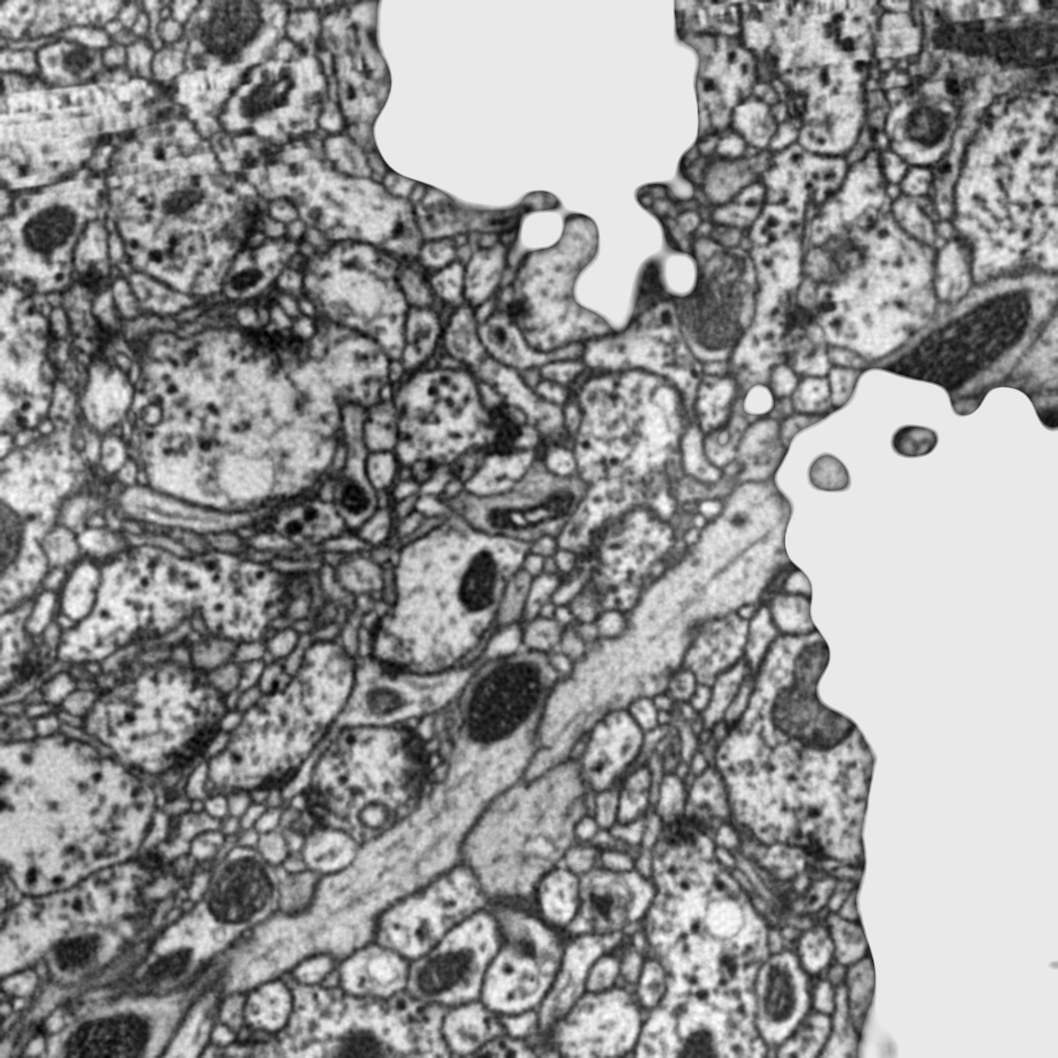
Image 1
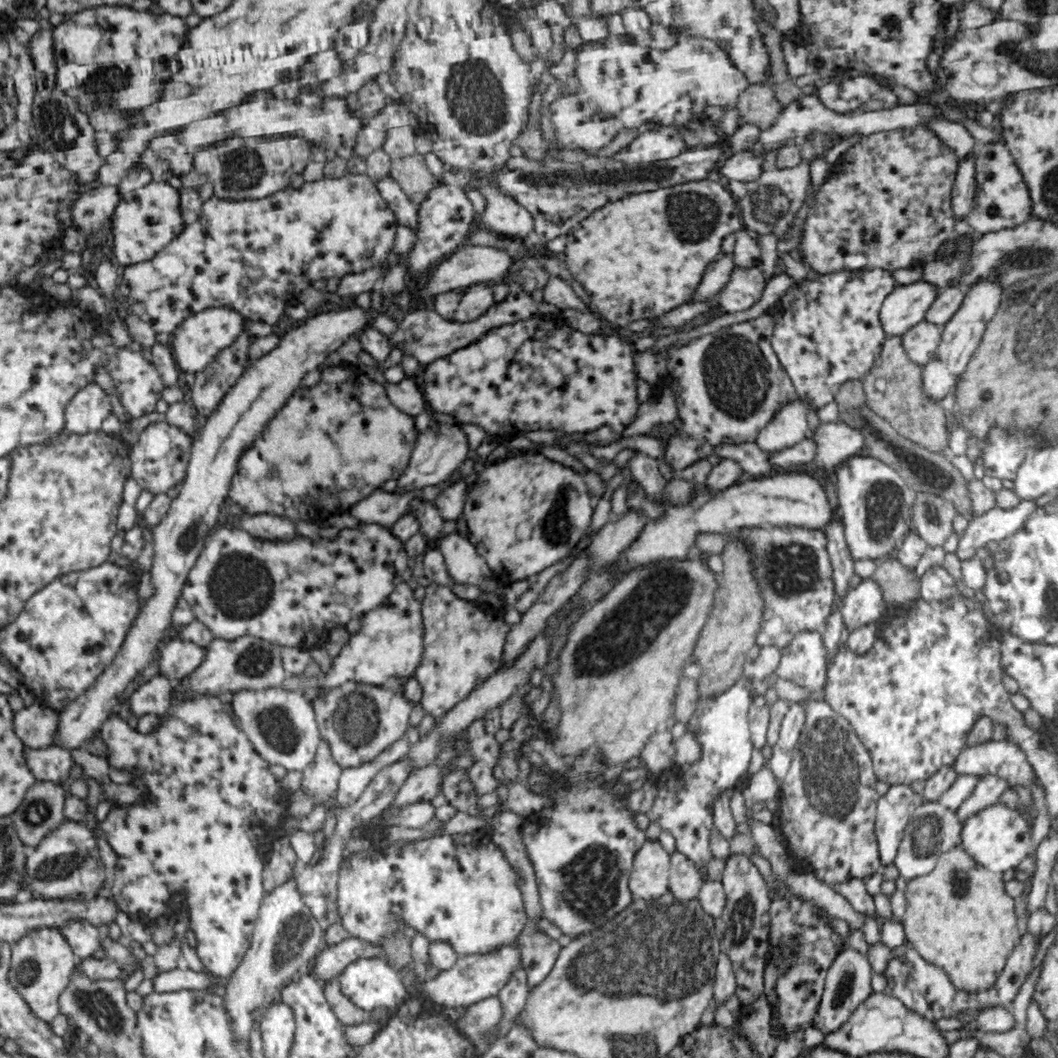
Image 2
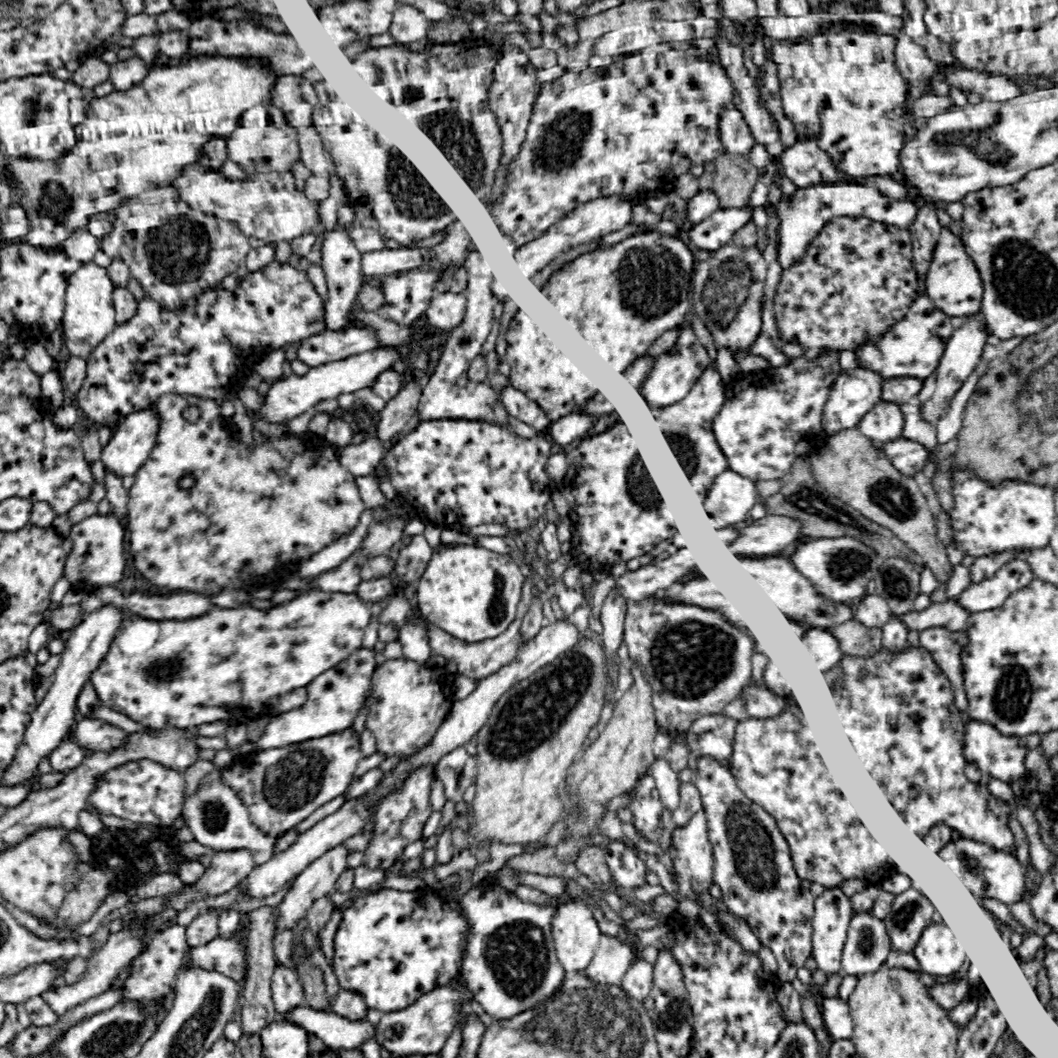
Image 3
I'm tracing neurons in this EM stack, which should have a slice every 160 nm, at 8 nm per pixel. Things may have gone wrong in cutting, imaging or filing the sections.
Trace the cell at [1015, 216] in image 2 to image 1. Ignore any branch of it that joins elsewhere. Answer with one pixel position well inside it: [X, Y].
[913, 220]

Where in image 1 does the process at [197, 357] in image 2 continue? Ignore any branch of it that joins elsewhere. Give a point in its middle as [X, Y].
[106, 402]

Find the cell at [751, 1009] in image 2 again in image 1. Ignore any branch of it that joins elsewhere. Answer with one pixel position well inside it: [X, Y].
[604, 1025]

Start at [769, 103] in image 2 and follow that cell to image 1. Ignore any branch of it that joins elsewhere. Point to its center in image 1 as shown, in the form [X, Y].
[724, 179]

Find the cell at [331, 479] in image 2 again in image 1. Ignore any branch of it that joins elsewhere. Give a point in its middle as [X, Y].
[248, 416]

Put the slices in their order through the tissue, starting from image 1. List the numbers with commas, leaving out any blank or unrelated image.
1, 3, 2

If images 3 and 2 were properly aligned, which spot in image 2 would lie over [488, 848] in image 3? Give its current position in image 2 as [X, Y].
[561, 785]

